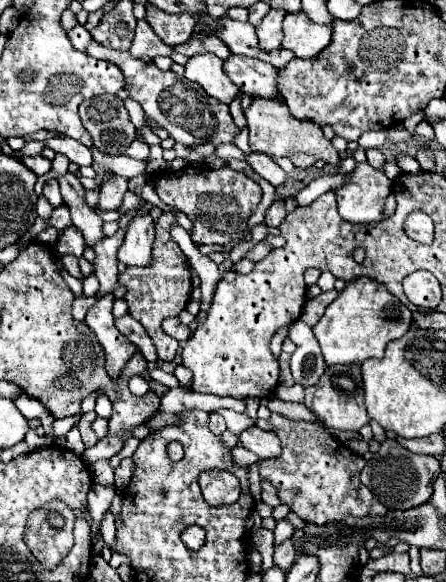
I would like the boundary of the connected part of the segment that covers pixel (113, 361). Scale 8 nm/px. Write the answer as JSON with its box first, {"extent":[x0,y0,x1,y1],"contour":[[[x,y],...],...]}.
{"extent":[84,296,136,382],"contour":[[[114,296],[98,298],[96,306],[88,310],[84,322],[96,334],[100,346],[104,348],[106,372],[112,376],[114,382],[118,382],[122,368],[134,356],[136,346],[124,334],[116,330],[114,316],[112,316],[112,302],[114,302]]]}

